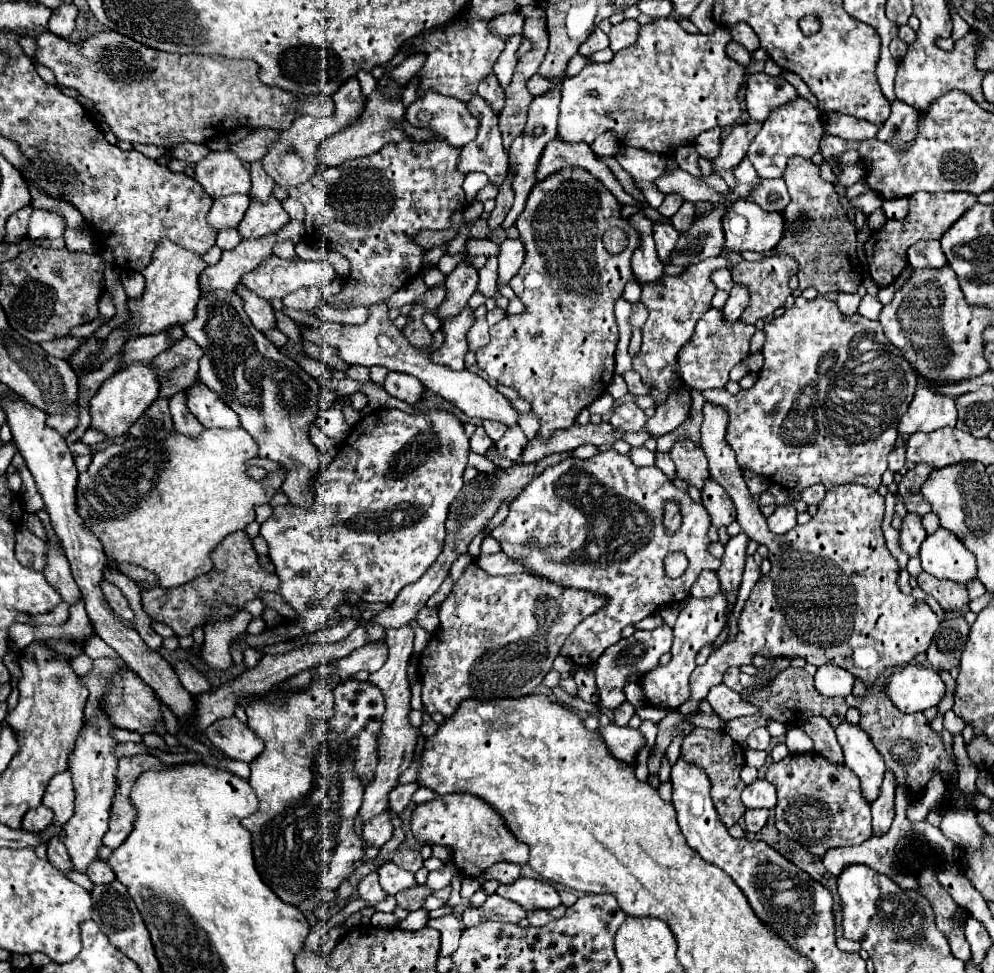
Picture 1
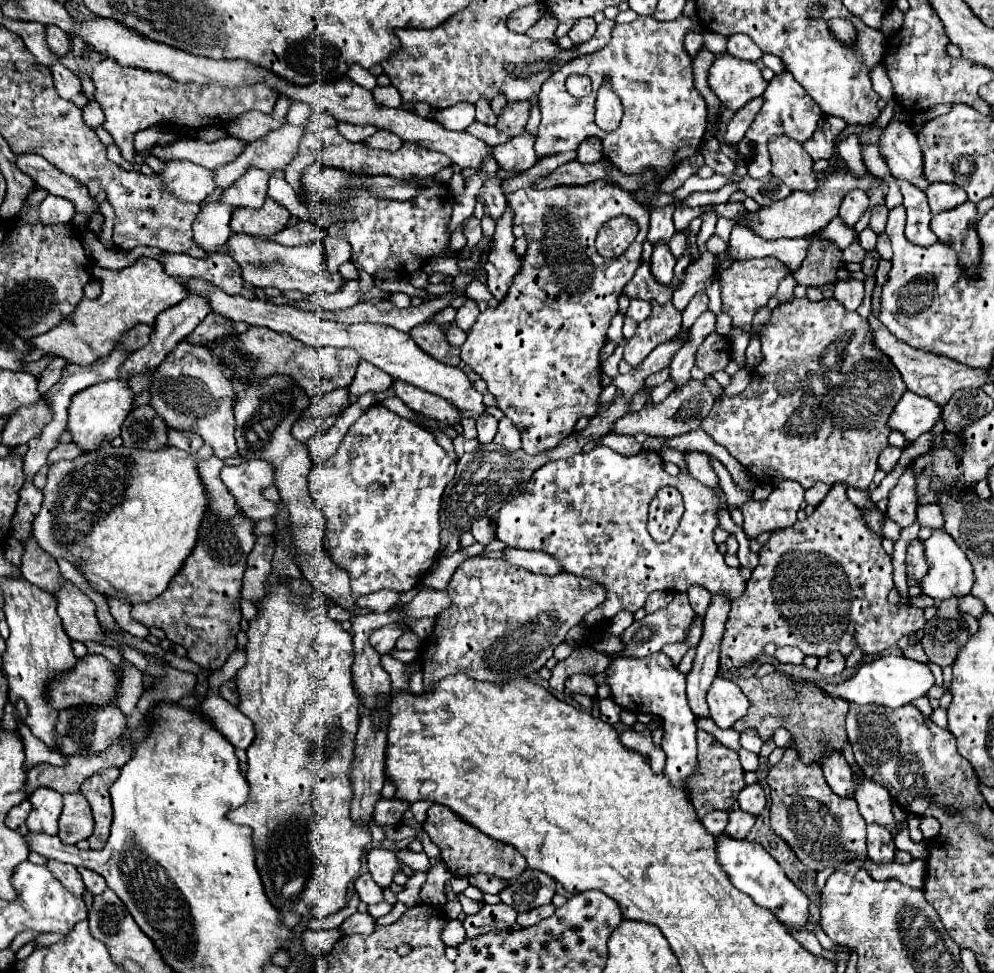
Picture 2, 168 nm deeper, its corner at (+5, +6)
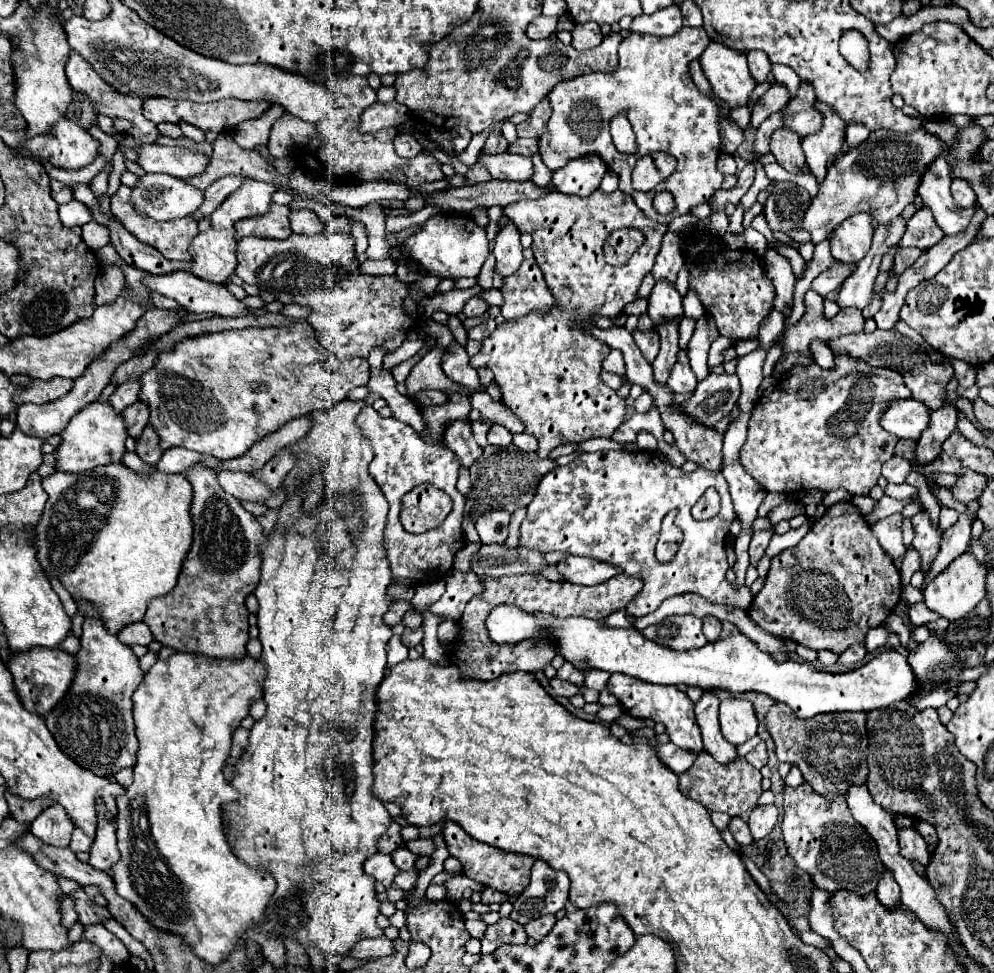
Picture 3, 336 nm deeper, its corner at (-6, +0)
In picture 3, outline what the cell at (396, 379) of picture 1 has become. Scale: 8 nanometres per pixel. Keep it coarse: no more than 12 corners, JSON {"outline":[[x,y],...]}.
{"outline":[[471,422],[447,424],[443,442],[469,468],[481,448],[471,436]]}

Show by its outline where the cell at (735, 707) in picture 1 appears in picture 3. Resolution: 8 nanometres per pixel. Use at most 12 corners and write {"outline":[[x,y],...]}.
{"outline":[[727,698],[719,706],[723,736],[739,746],[757,734],[749,700]]}

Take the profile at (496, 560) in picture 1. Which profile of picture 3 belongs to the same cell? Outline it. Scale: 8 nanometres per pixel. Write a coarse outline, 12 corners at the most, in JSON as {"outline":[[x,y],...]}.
{"outline":[[569,556],[557,562],[567,582],[595,586],[619,570],[591,558]]}

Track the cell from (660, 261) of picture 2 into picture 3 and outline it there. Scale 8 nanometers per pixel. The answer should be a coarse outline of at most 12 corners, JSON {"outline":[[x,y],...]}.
{"outline":[[659,280],[651,290],[647,314],[655,326],[683,316],[675,284]]}

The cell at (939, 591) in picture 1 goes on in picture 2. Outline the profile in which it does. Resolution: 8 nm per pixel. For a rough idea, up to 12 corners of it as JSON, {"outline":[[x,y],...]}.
{"outline":[[924,542],[908,544],[908,576],[920,580],[928,572]]}

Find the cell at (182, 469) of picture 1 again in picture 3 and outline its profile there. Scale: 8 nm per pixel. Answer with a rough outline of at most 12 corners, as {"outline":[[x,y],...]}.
{"outline":[[185,474],[43,478],[37,560],[111,634],[175,588]]}

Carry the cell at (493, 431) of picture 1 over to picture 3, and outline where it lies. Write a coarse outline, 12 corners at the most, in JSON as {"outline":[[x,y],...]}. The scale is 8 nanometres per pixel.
{"outline":[[491,426],[489,444],[511,444],[511,432],[507,428]]}

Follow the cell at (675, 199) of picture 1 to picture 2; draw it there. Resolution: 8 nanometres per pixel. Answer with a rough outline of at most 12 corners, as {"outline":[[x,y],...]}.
{"outline":[[676,206],[650,210],[648,242],[668,244],[676,234],[672,212]]}

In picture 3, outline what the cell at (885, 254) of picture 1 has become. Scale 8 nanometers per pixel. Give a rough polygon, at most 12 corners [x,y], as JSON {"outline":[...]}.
{"outline":[[953,180],[951,194],[961,208],[975,206],[975,192],[965,180]]}

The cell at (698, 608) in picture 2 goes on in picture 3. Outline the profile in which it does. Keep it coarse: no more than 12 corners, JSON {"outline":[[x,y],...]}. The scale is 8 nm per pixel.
{"outline":[[703,618],[703,634],[715,642],[721,634],[721,620]]}

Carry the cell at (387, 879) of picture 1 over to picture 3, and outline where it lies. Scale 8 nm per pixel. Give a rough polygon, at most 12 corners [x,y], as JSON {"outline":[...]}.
{"outline":[[373,854],[363,868],[385,888],[393,884],[399,868],[389,854]]}

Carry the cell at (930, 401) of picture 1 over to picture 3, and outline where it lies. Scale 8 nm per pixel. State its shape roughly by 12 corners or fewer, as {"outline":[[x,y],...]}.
{"outline":[[895,400],[881,418],[887,432],[919,440],[929,424],[927,406]]}

